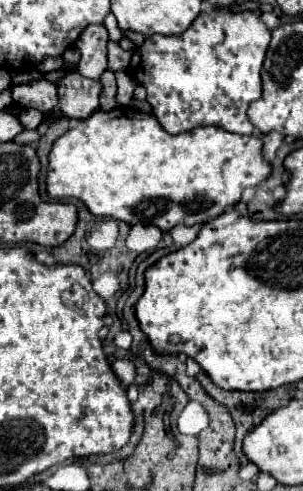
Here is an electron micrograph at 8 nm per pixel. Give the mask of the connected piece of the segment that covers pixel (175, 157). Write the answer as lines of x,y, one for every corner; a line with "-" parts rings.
115,107
111,111
95,111
91,117
83,119
83,121
75,121
69,131
65,131
59,139
53,141
51,151
49,151
49,165
47,165
47,177
45,177
45,185
47,185
47,195
53,199
65,199
65,197
75,197
81,199
85,203
85,207
89,209
91,215
95,217
113,217
117,221
125,221
127,225
135,225
135,223
145,223
145,225
157,225
163,231
169,231
171,227
175,227
177,223
185,223
185,225
195,225
195,223
205,223
213,217
217,217
219,213
223,213
227,207
233,207
239,199
245,187
257,187
259,183
263,183
269,173
271,173
271,165
263,159
261,153
261,139
255,135
235,135
235,133
227,133
223,129
217,127
195,127
189,133
179,133
179,135
171,135
167,133
157,121
155,117
151,117
149,113
143,113
139,109
133,107

